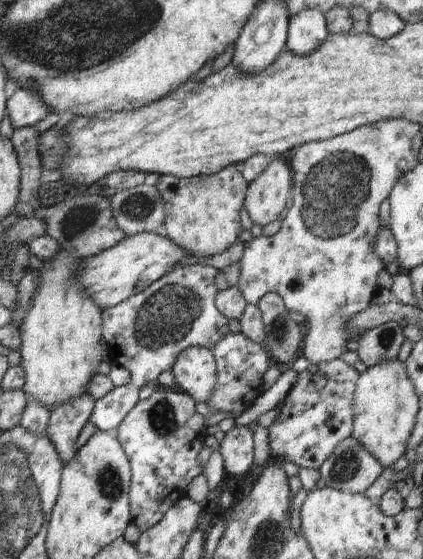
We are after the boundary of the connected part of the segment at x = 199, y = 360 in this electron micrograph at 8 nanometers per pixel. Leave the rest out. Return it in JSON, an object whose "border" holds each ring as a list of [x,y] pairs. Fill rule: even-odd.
{"border":[[[188,347],[178,355],[173,372],[177,390],[187,392],[196,403],[207,403],[218,380],[214,353],[210,349]]]}

